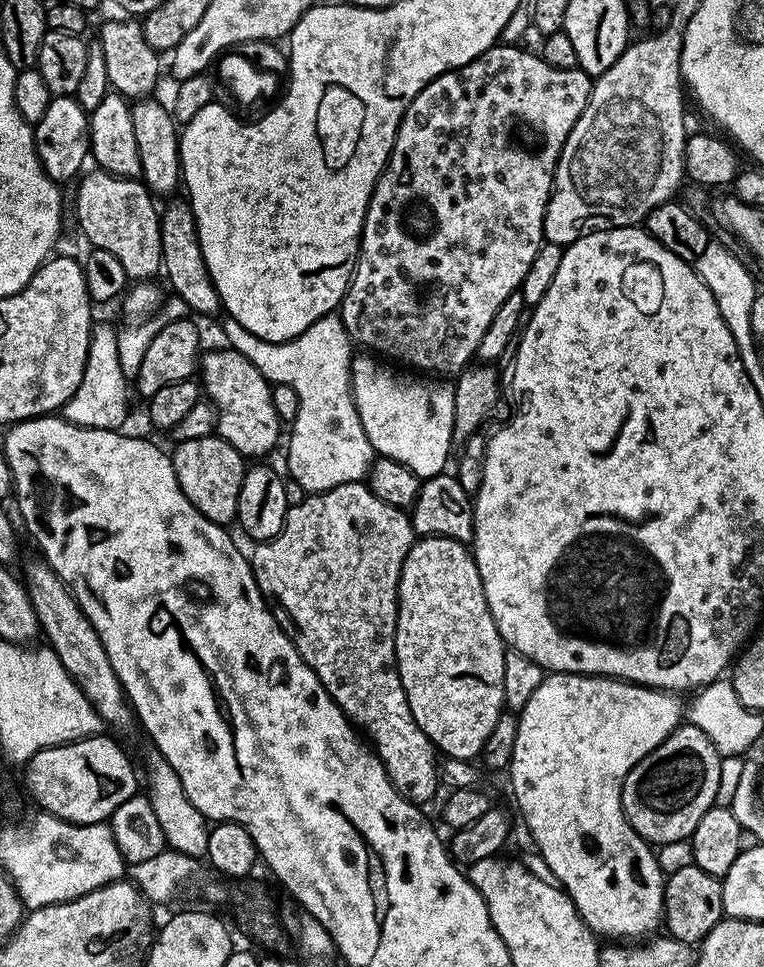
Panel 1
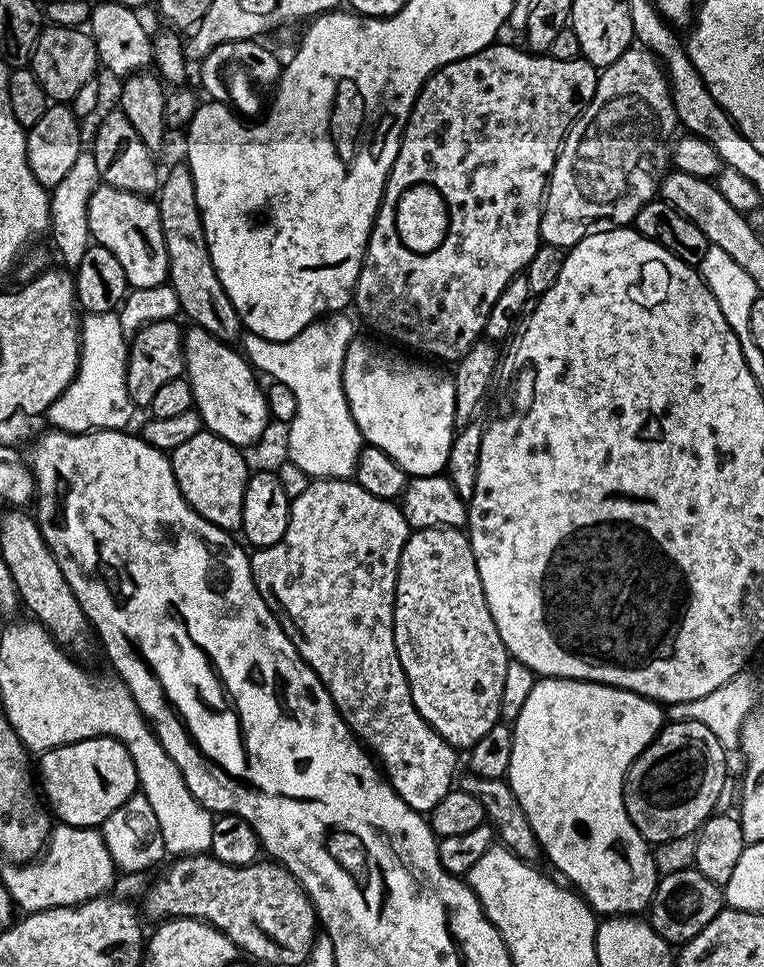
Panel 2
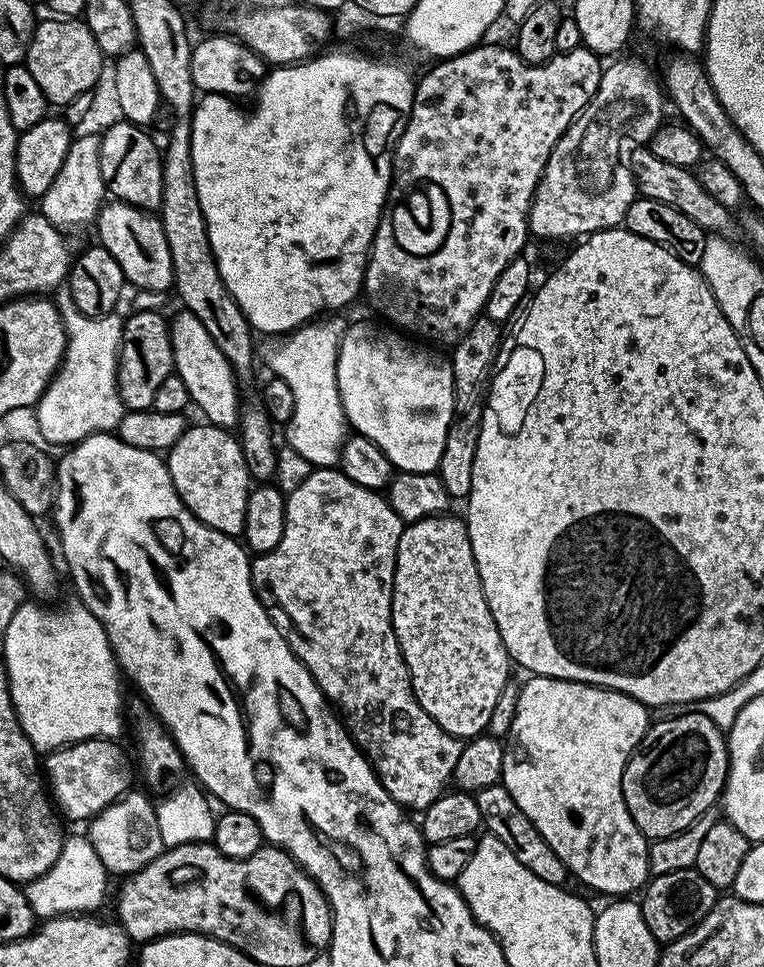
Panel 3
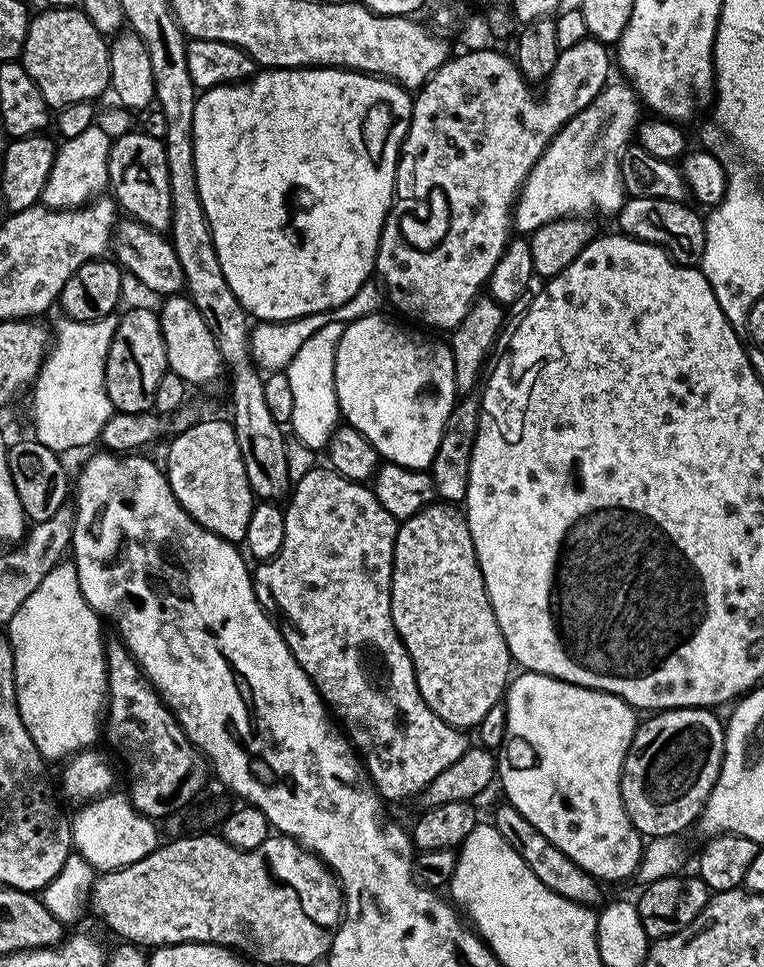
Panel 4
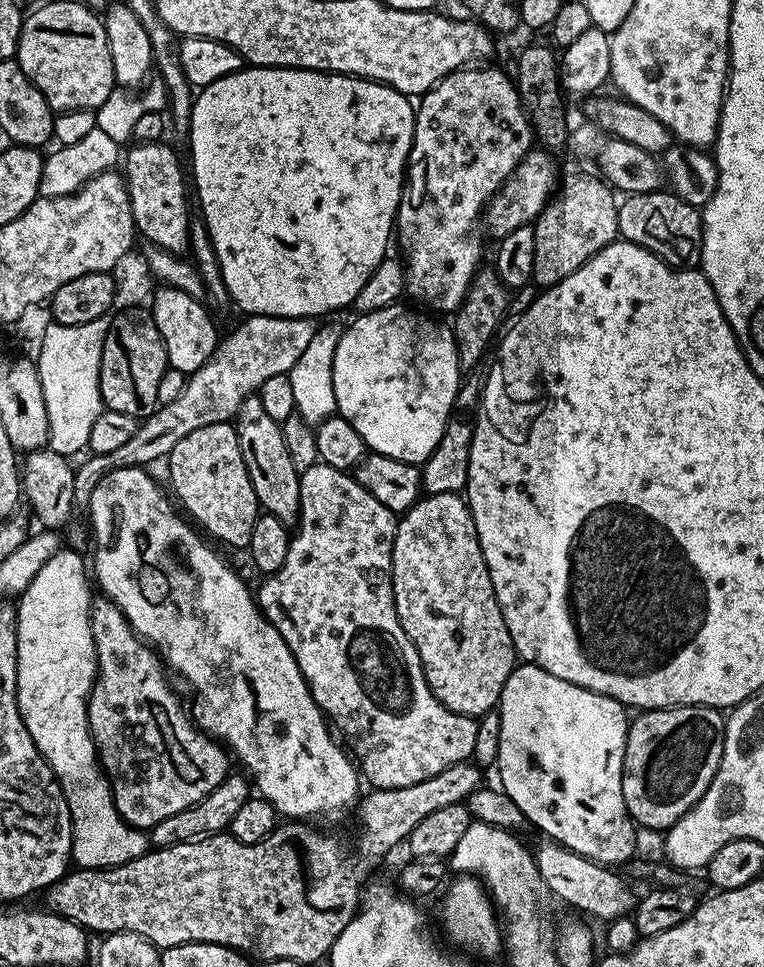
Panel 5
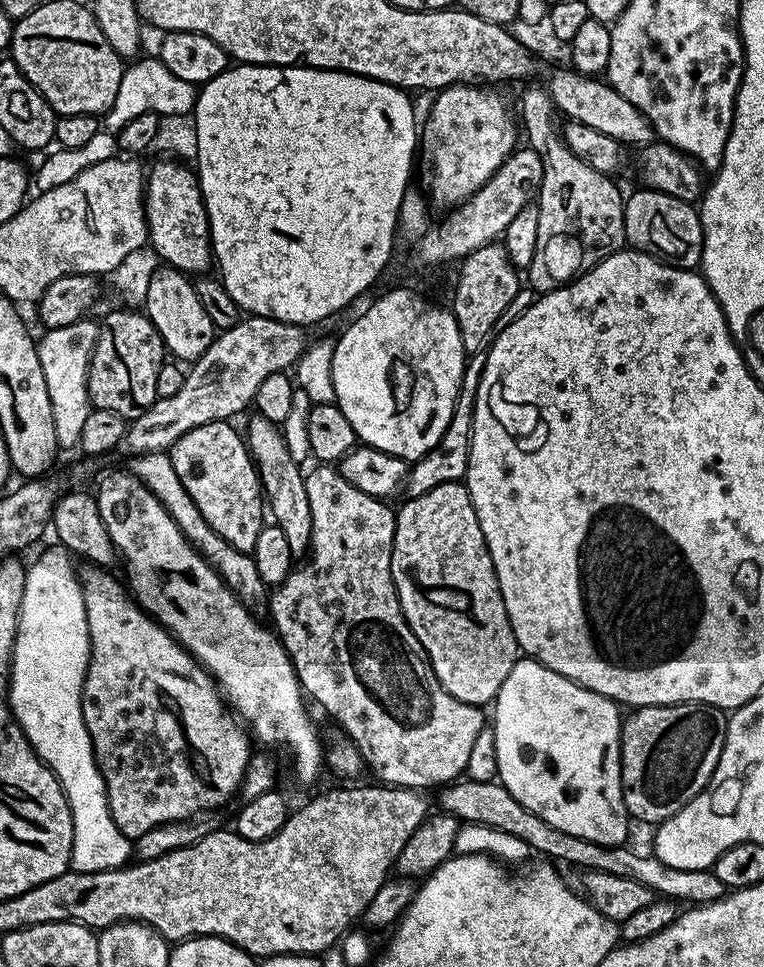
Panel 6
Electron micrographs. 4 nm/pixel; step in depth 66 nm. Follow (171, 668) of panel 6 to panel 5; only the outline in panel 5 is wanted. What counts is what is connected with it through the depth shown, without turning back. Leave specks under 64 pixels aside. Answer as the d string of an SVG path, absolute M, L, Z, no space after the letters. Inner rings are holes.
M93 599L90 604L90 630L96 651L96 680L92 684L92 693L87 698L88 729L96 747L98 763L112 788L112 801L118 814L131 828L149 830L164 818L170 818L171 815L202 802L230 775L230 756L225 745L196 727L186 704L176 697L176 692L168 681L166 665L156 649L132 631L130 622L113 600L99 599Z

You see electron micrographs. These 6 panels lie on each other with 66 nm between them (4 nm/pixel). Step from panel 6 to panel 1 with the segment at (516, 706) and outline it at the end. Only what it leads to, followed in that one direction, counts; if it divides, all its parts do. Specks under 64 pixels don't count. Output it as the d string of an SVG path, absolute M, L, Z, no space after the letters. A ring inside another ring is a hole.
M553 672L553 673L551 673L551 674L548 674L548 675L545 675L545 677L544 677L544 681L543 681L543 682L542 682L542 686L538 686L538 690L534 690L534 694L530 694L530 702L526 702L526 706L525 706L525 707L524 707L524 709L523 709L523 710L521 710L521 711L520 711L520 713L518 713L518 738L514 738L514 754L513 754L513 755L512 755L512 763L511 763L511 765L510 765L510 773L511 773L511 772L512 772L512 792L513 792L513 794L514 794L514 795L516 795L516 804L517 804L517 806L518 806L518 807L520 807L520 812L521 812L521 814L522 814L522 815L524 815L524 824L525 824L525 826L526 826L526 827L528 827L528 832L529 832L529 834L530 834L530 835L532 835L532 840L533 840L533 842L534 842L534 843L536 843L536 848L535 848L535 851L536 851L536 852L537 852L537 853L538 853L538 855L539 855L539 856L541 856L541 857L542 857L542 859L543 859L543 860L544 860L544 861L545 861L545 862L546 862L546 866L550 866L550 870L554 870L554 874L558 874L558 882L559 882L559 883L560 883L560 888L562 888L562 889L563 889L563 890L564 890L564 891L565 891L565 892L567 892L567 893L568 893L568 896L569 896L569 897L570 897L570 899L571 899L571 900L572 900L572 902L573 902L573 904L574 904L574 906L575 906L575 907L576 907L576 909L577 909L577 911L579 911L579 912L580 912L580 916L581 916L581 917L582 917L582 919L584 919L584 922L585 922L585 924L586 924L586 926L588 926L588 927L589 927L589 929L590 929L590 930L591 930L591 931L592 931L592 932L594 932L594 933L595 933L595 934L596 934L596 936L597 936L597 937L600 937L600 938L603 938L603 936L613 936L613 938L611 938L611 939L612 939L612 940L613 940L613 941L616 941L616 942L632 942L632 941L635 941L635 940L636 940L636 939L637 939L637 938L635 938L635 936L642 936L642 937L640 937L640 938L644 938L644 937L647 937L647 936L648 936L648 935L649 935L649 934L652 934L652 933L648 933L648 934L647 934L647 932L652 932L652 931L654 931L654 930L655 930L655 928L657 928L657 929L659 929L659 928L660 928L660 927L661 927L661 924L662 924L662 917L663 917L663 914L664 914L664 882L665 882L665 879L666 879L666 872L665 872L665 869L664 869L664 868L663 868L663 867L662 867L662 865L661 865L661 862L660 862L660 860L659 860L659 859L658 859L658 856L657 856L657 853L656 853L656 852L655 852L655 851L653 851L653 849L652 849L652 848L651 848L651 847L650 847L650 845L649 845L649 843L648 843L648 841L647 841L647 840L643 840L643 839L642 839L642 838L641 838L641 836L639 836L639 834L637 834L637 832L636 832L636 831L635 831L635 830L634 830L634 829L633 829L633 828L632 828L632 827L631 827L631 826L630 826L630 822L629 822L629 821L628 821L628 819L627 819L627 818L625 818L625 816L624 816L624 807L623 807L623 806L622 806L622 802L621 802L621 801L620 801L620 791L621 791L621 790L622 790L622 786L623 786L623 785L624 785L624 779L625 779L625 778L626 778L626 774L627 774L627 773L628 773L628 771L629 771L629 770L631 770L631 768L632 768L632 767L634 767L634 765L636 765L636 764L637 764L637 763L638 763L638 762L642 762L642 758L646 758L646 754L650 754L650 750L654 750L654 749L655 749L655 748L657 748L657 747L658 747L658 746L659 746L659 745L660 745L660 743L662 743L662 741L664 741L664 739L665 739L665 738L667 738L667 737L668 737L668 736L669 736L669 735L670 735L670 734L671 734L671 732L672 732L672 731L673 731L673 730L674 730L674 729L675 729L675 728L679 728L679 727L680 727L680 725L681 725L681 723L682 723L682 704L679 704L679 702L678 702L678 701L676 701L676 700L679 700L679 699L677 699L677 697L676 697L676 696L675 696L675 695L673 695L673 693L671 693L671 692L665 692L665 691L663 691L663 690L661 690L661 689L658 689L658 688L645 688L645 687L644 687L644 685L642 685L642 684L629 684L629 683L628 683L628 681L627 681L627 680L614 680L614 679L612 679L612 677L611 677L611 676L583 676L583 675L582 675L582 674L578 674L578 673L577 673L577 672Z

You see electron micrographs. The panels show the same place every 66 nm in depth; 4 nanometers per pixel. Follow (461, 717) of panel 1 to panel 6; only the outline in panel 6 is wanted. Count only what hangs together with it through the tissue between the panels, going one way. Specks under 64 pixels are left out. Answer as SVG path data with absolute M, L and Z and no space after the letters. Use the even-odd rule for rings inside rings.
M446 482L405 501L396 512L396 533L392 543L392 577L402 614L423 646L444 689L458 698L458 702L491 705L502 682L506 682L506 674L514 670L522 653L506 614L506 602L502 602L502 590L498 590L494 562L488 553L482 526L478 526L478 514L474 514L467 483Z

